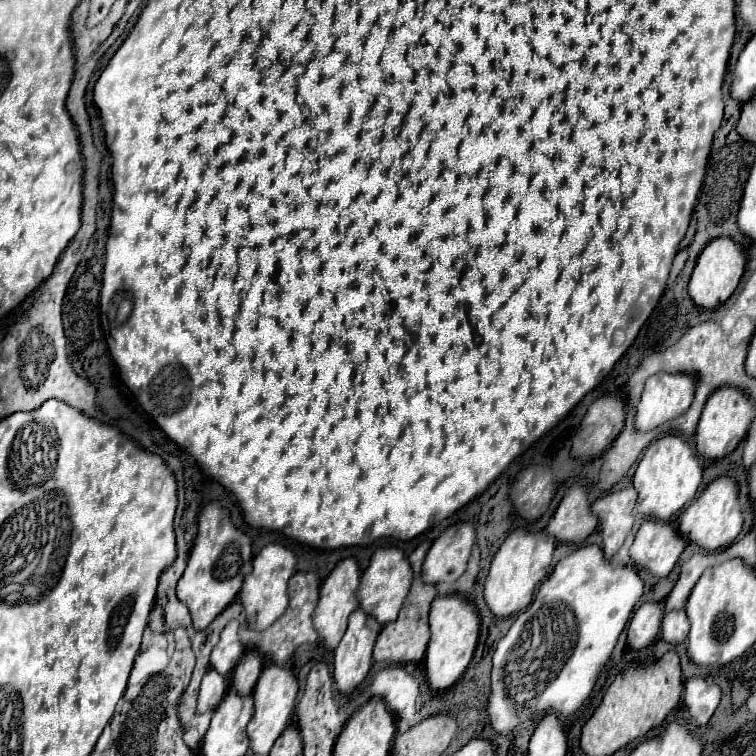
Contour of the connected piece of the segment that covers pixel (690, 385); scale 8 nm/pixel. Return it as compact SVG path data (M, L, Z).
M655 374L645 382L645 390L641 394L641 402L637 404L637 430L653 430L659 424L673 420L675 416L683 414L691 402L693 402L693 394L695 394L695 376L693 374Z

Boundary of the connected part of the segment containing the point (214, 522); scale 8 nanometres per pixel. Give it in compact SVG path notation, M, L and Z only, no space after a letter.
M215 500L207 504L199 514L199 532L195 538L195 550L189 554L187 568L177 582L177 598L189 608L195 630L205 630L217 614L221 614L239 594L243 578L251 572L251 538L241 532L229 512Z

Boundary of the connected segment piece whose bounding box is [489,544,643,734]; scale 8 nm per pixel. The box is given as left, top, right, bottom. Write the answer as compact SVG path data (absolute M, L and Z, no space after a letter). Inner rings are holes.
M595 544L577 548L563 556L555 564L549 578L541 584L535 600L517 616L509 632L495 648L489 696L489 716L493 730L511 734L517 728L533 726L547 712L573 714L577 708L581 708L587 702L597 676L603 670L603 664L611 656L615 642L641 594L643 580L639 578L635 566L613 566L611 560L605 558L603 550Z

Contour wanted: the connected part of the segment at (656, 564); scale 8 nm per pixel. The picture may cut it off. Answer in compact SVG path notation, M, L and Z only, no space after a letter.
M645 520L631 546L631 560L663 578L673 570L685 546L687 540L671 522Z

